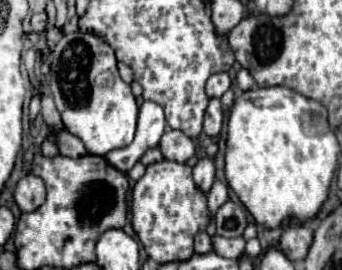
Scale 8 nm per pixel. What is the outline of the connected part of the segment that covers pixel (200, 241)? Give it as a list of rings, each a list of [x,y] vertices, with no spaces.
[[[206,232],[196,234],[196,238],[194,238],[194,250],[196,250],[196,254],[208,254],[208,252],[212,252],[212,238]]]

